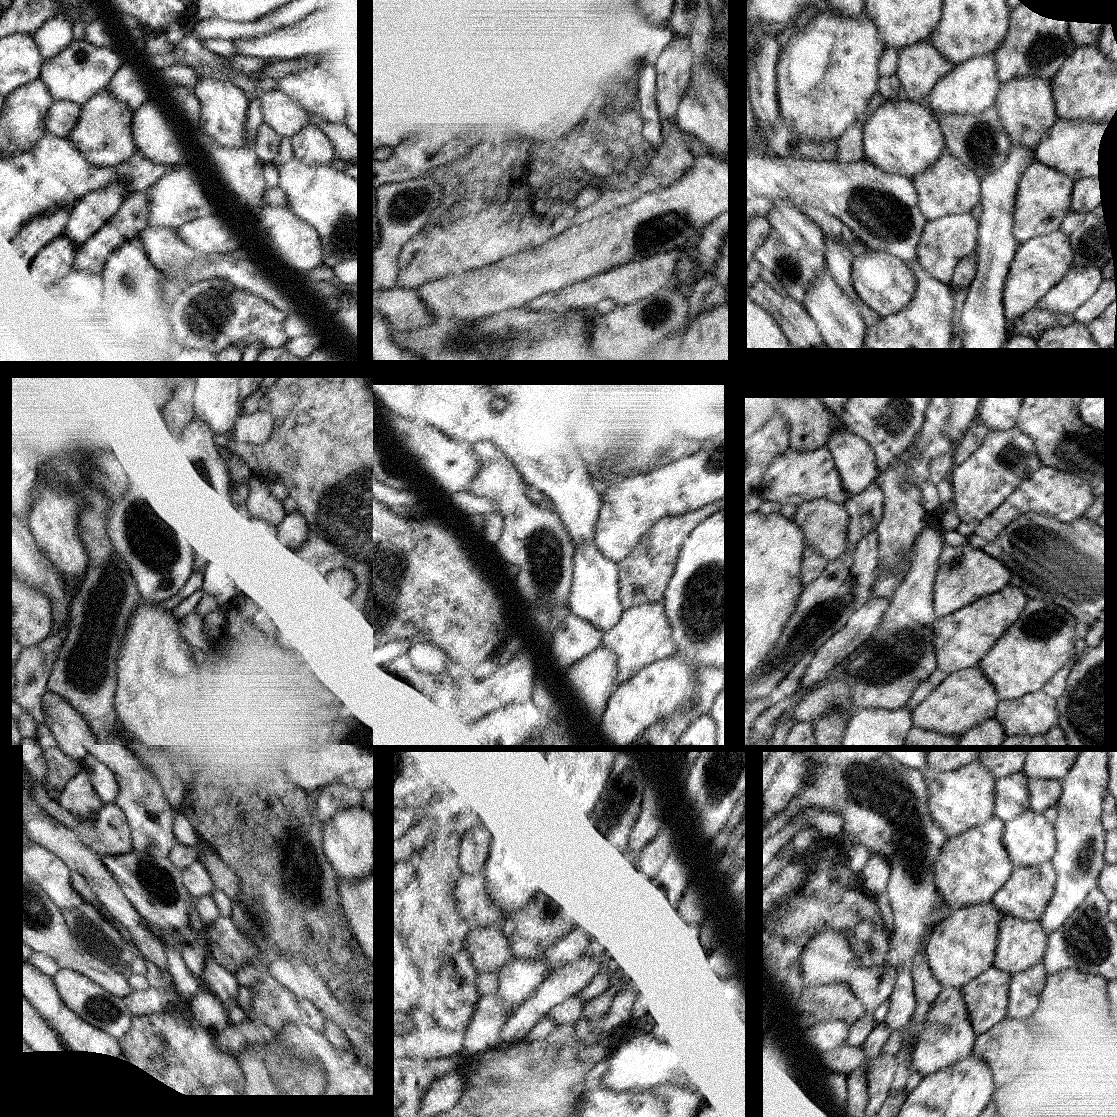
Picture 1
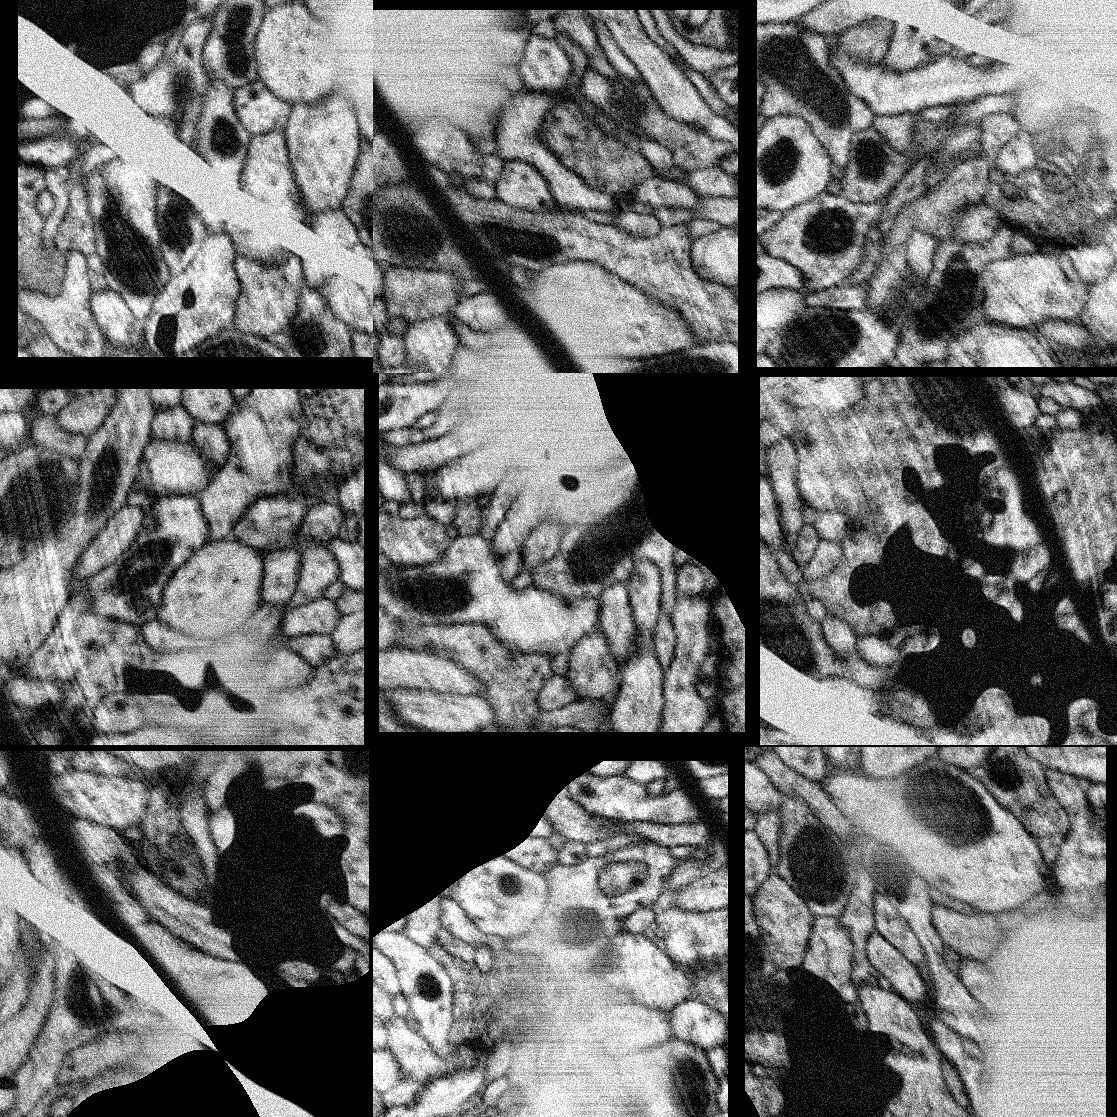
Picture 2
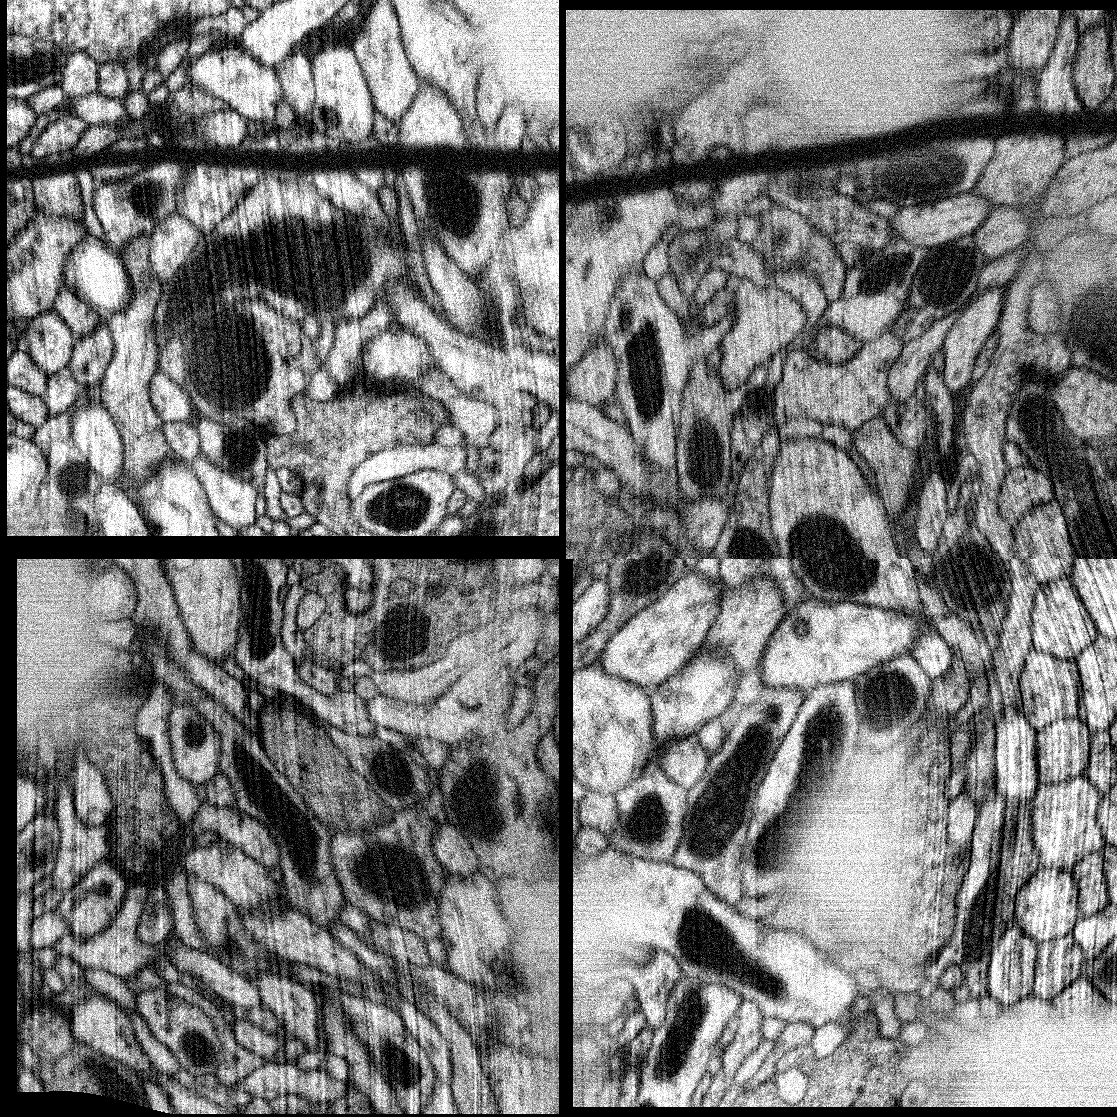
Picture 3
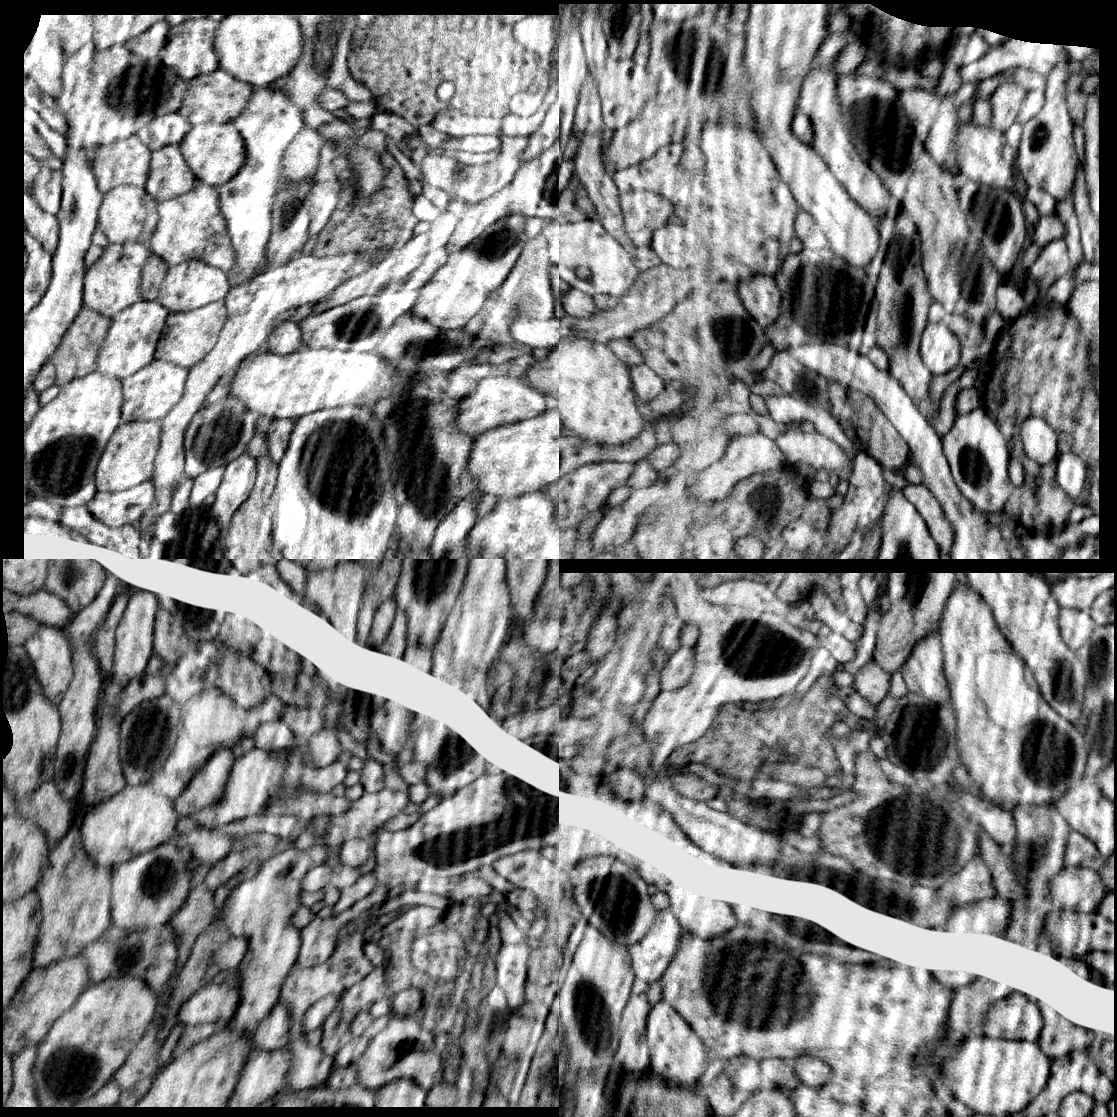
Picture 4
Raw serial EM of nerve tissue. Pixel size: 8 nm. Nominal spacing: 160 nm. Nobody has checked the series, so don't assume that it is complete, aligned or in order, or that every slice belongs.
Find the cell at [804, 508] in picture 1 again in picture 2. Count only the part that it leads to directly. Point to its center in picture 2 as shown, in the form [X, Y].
[971, 937]

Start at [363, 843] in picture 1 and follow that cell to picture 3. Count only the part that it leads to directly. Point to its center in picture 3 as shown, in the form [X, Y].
[453, 849]

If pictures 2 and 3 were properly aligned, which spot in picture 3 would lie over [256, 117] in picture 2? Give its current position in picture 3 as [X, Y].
[668, 738]

